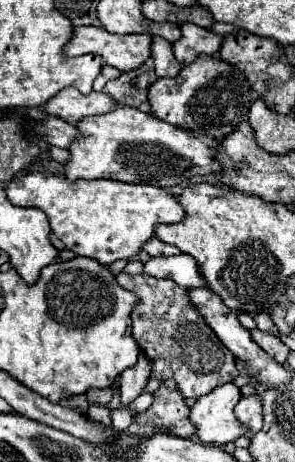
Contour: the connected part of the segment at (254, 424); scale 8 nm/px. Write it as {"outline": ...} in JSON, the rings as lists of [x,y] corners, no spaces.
{"outline":[[[254,394],[254,396],[248,396],[248,398],[242,398],[236,408],[236,418],[248,426],[248,432],[244,434],[246,438],[252,438],[260,428],[262,428],[262,404],[260,404],[260,398]]]}

